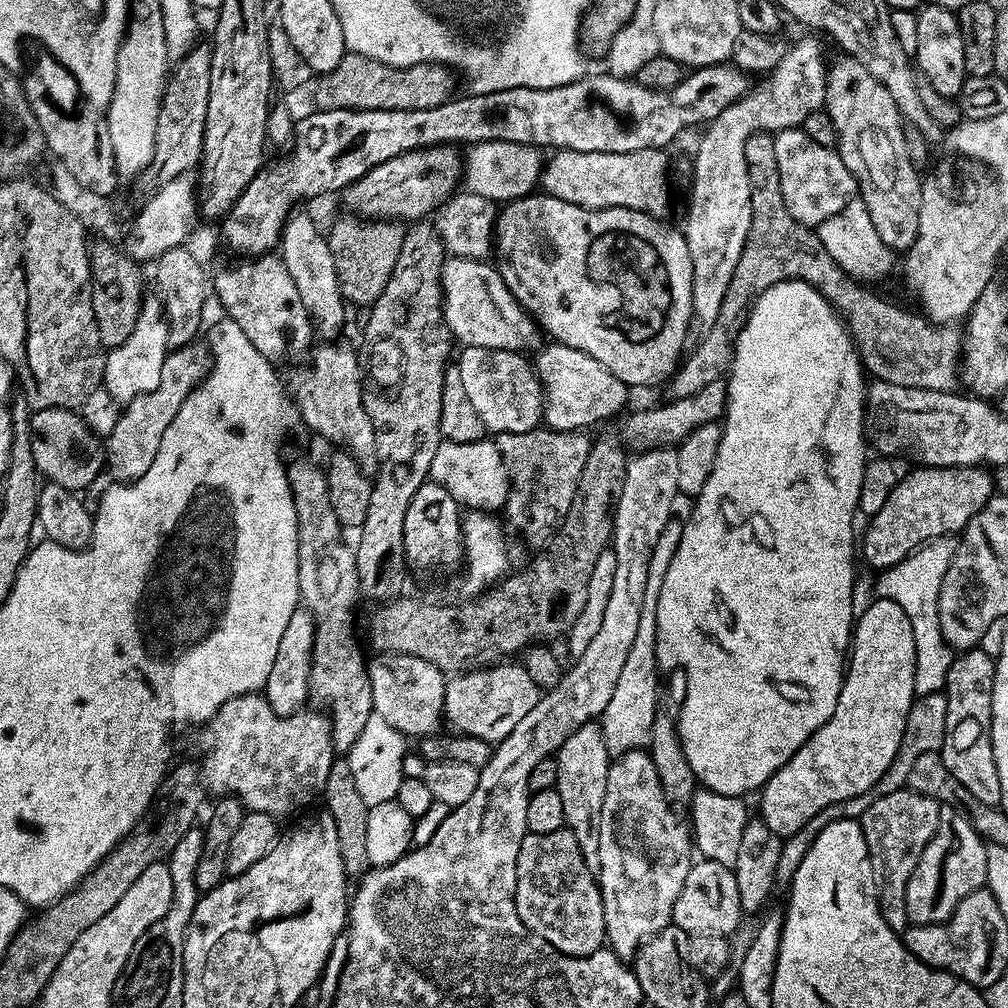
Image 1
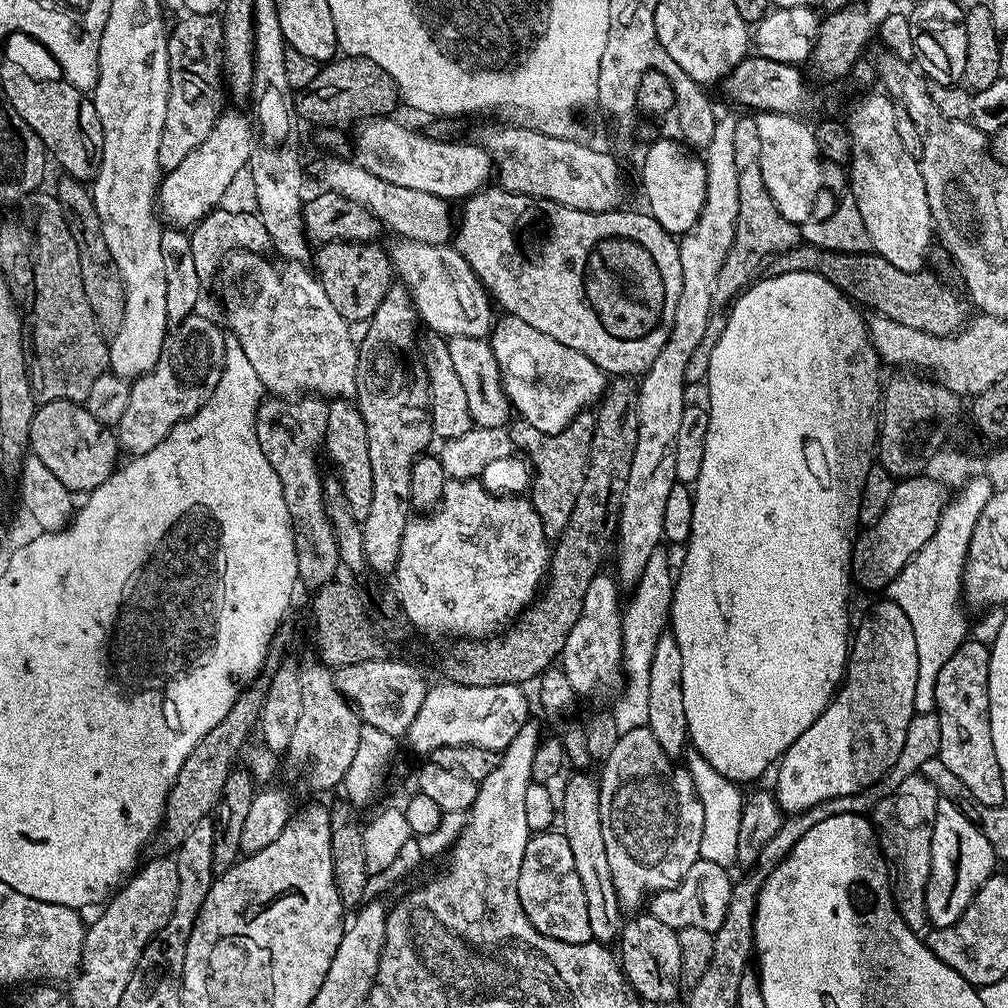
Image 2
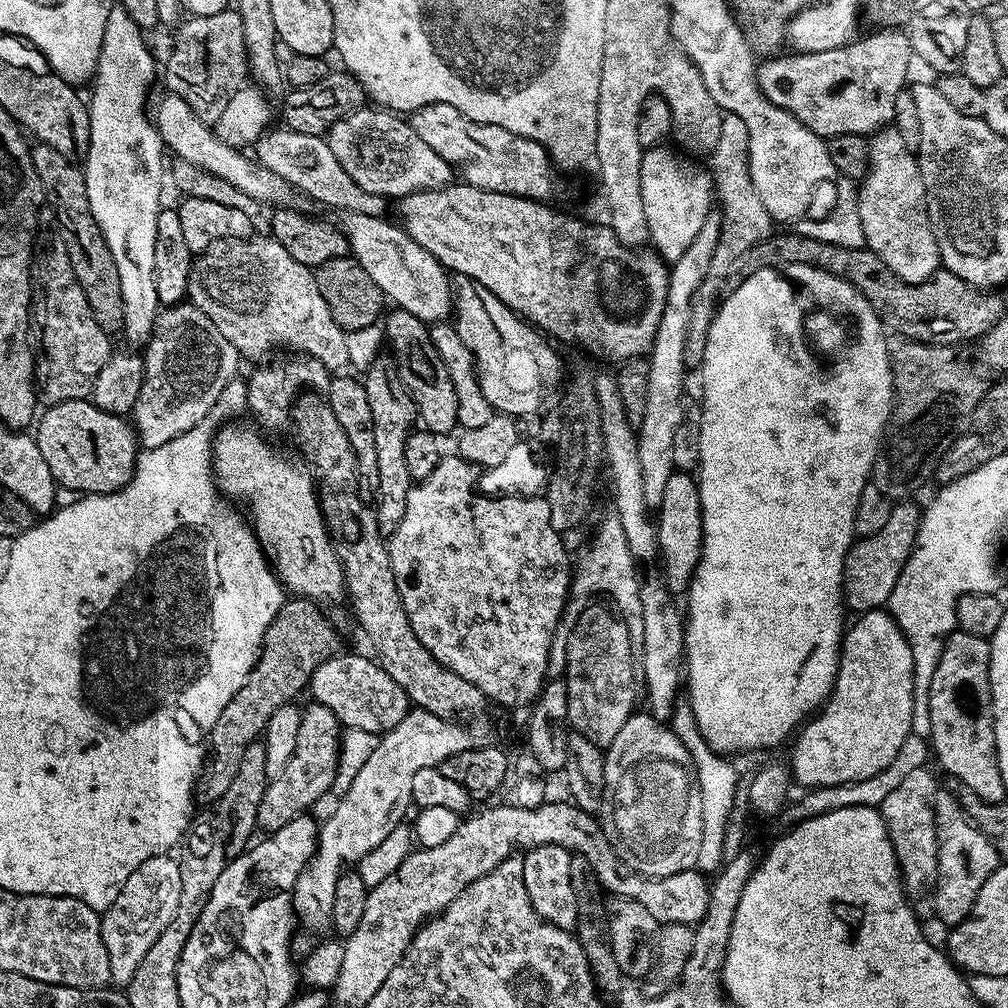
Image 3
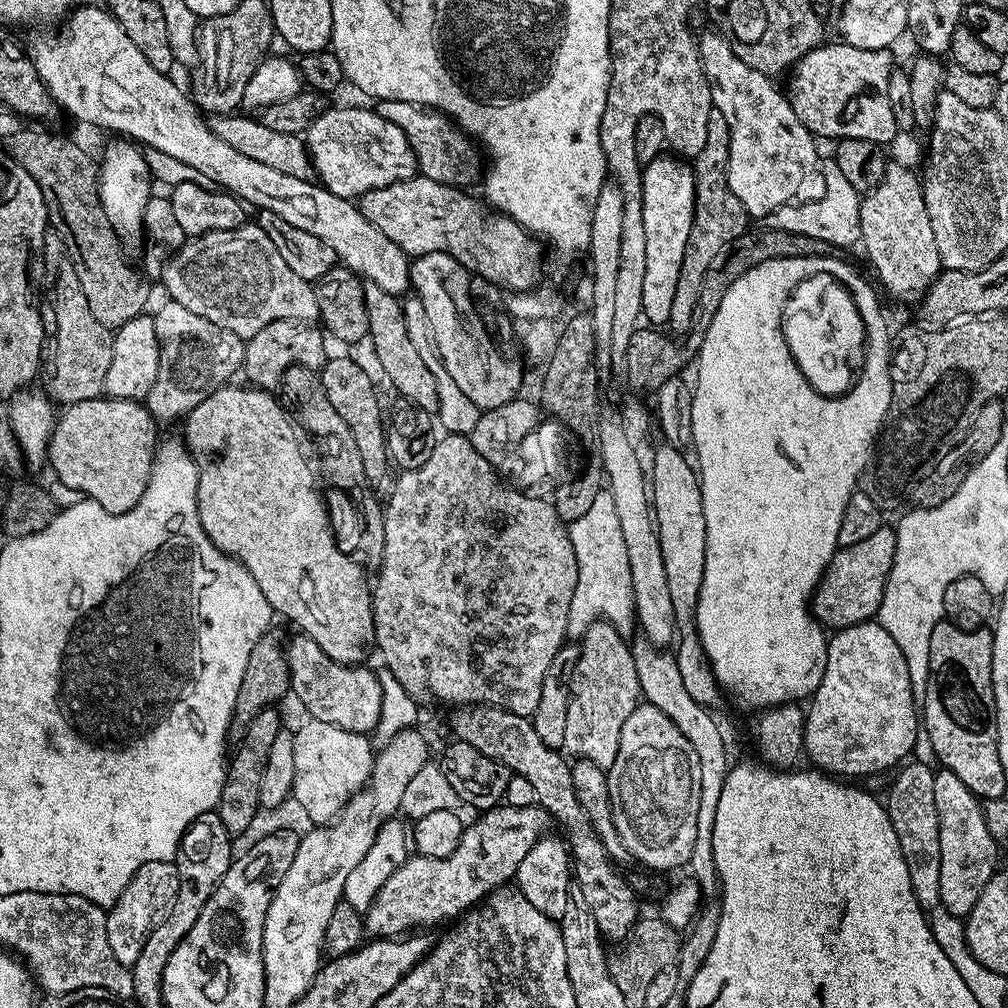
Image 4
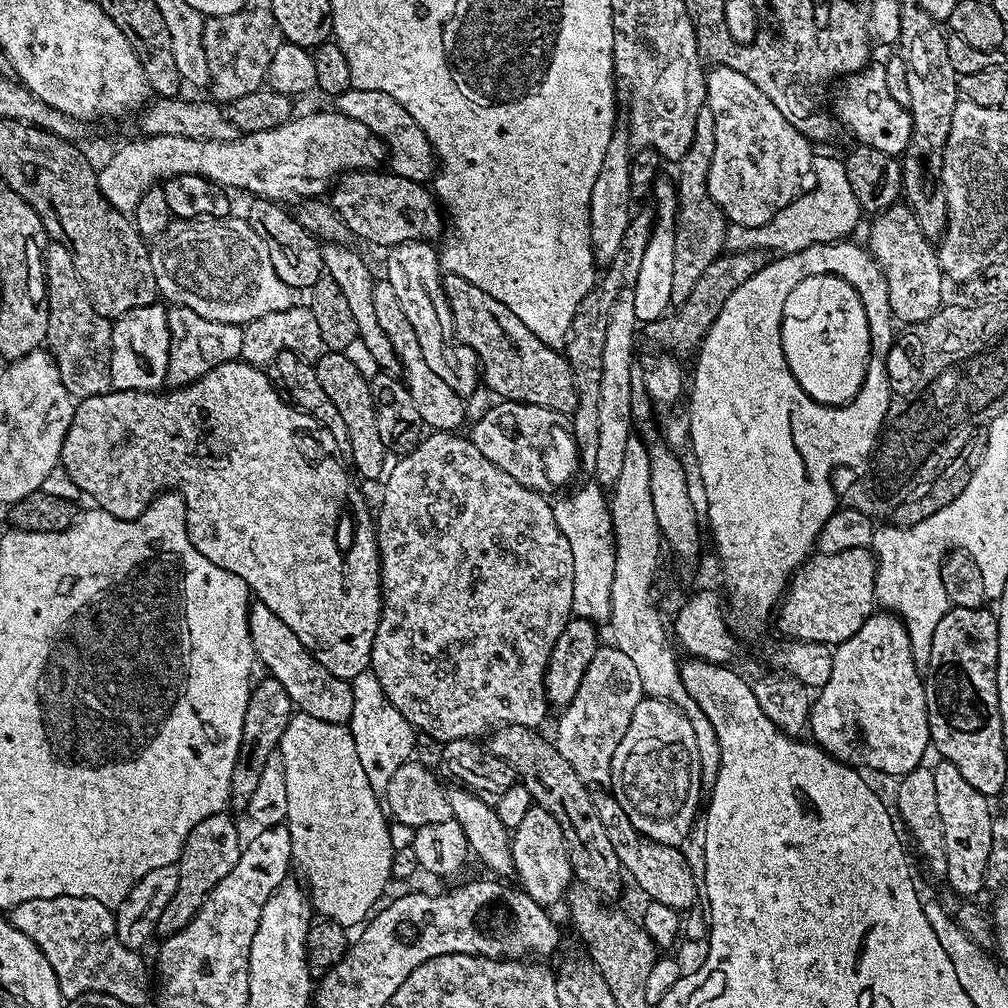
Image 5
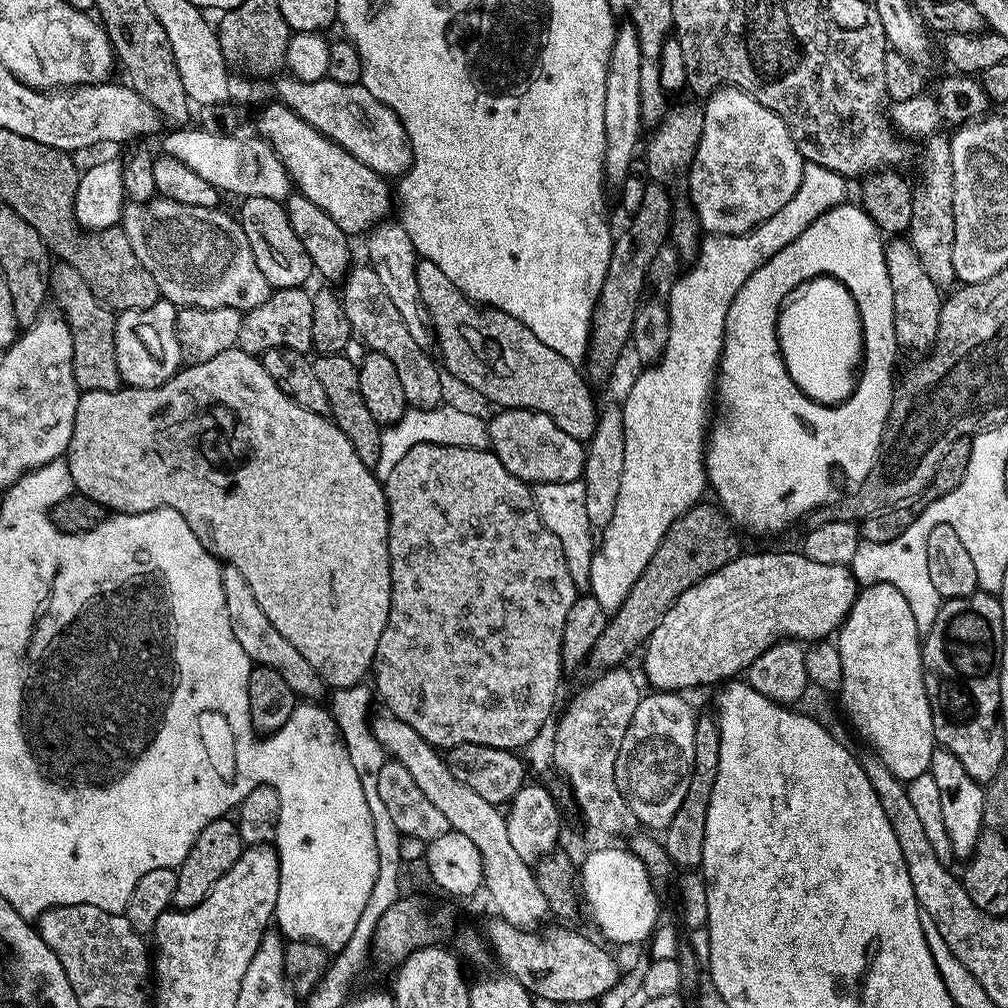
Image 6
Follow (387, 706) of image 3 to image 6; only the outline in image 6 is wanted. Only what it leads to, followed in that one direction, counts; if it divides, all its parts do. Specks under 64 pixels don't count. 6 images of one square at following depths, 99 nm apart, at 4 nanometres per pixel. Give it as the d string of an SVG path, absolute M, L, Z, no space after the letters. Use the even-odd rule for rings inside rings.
M225 567L223 574L226 614L232 623L234 638L238 638L238 646L242 646L242 650L246 650L253 665L265 664L278 670L278 674L282 674L282 678L286 678L290 690L294 690L297 697L304 699L305 696L305 701L308 702L319 701L321 699L319 696L326 691L326 685L320 674L314 670L314 666L310 666L310 662L306 662L306 658L302 658L302 654L298 654L297 648L291 642L286 642L286 638L282 638L282 634L278 634L278 630L274 630L270 618L266 618L266 614L262 614L262 606L258 606L258 602L254 600L254 594L250 590L246 578L242 578L242 574L238 574L236 568Z

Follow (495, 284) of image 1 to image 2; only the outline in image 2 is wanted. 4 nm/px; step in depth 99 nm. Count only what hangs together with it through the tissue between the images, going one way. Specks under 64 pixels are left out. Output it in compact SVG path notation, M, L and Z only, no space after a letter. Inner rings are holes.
M401 239L390 248L395 275L402 279L416 304L419 319L429 333L451 338L484 338L494 327L494 301L484 289L484 283L474 274L470 262L448 244L420 244L417 240Z

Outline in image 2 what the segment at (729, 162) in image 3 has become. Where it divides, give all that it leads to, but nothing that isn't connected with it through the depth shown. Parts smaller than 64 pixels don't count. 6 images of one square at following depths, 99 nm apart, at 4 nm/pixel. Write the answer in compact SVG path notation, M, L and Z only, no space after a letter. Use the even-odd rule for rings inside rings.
M744 114L736 121L734 128L734 166L738 168L738 222L736 223L736 233L734 234L734 242L730 246L730 254L726 254L726 262L722 266L722 270L718 270L718 278L714 282L714 294L712 295L712 306L714 310L710 314L708 329L706 330L706 338L702 338L702 342L698 342L698 347L694 350L694 354L690 357L690 362L686 366L686 381L689 385L696 384L705 379L710 366L710 354L714 350L716 340L720 337L721 330L724 329L726 319L725 313L720 313L720 308L727 309L729 305L735 301L736 297L749 287L757 279L758 269L765 262L772 259L773 256L790 250L796 244L801 243L800 225L790 222L786 218L782 218L782 214L778 210L778 206L774 206L774 198L770 198L770 190L766 190L766 182L762 180L762 162L760 155L762 154L761 135L758 134L758 122L755 115Z

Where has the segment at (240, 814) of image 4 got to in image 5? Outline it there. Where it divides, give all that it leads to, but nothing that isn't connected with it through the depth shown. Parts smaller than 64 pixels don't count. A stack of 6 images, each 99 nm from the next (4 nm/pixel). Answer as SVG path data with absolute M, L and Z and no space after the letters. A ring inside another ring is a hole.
M271 678L263 679L257 679L248 694L248 705L242 722L242 742L234 762L234 774L230 778L230 804L233 809L247 809L254 789L258 787L262 766L266 766L266 758L277 755L282 744L280 739L287 734L288 723L294 713L294 705L290 694L286 694L286 686Z

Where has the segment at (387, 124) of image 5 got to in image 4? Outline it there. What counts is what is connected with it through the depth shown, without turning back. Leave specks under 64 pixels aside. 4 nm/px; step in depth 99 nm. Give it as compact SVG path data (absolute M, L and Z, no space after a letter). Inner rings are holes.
M381 99L379 103L380 116L386 118L386 122L394 122L394 126L398 126L402 134L406 134L406 142L410 142L410 150L416 159L419 175L430 178L434 182L453 186L468 186L476 175L476 179L481 175L481 149L474 143L473 137L453 123L443 112L405 100Z

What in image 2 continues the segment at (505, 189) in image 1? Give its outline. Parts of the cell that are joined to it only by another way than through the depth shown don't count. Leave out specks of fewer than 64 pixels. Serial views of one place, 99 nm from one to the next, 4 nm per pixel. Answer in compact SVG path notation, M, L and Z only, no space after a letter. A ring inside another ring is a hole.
M373 118L359 125L360 133L356 136L355 163L364 168L374 178L382 178L382 182L394 182L394 186L410 186L410 190L426 190L426 194L434 194L449 202L463 202L475 192L489 187L494 176L494 165L490 154L479 144L455 144L452 138L437 138L431 134L423 136L420 132L411 132L396 118Z

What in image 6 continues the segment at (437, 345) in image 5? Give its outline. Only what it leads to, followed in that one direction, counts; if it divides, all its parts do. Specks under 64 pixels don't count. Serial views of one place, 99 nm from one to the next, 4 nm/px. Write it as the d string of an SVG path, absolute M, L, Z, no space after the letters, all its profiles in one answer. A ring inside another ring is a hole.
M385 222L369 231L368 260L367 263L378 274L390 302L402 314L402 322L406 322L406 330L410 330L410 338L418 342L418 346L428 350L433 347L434 333L428 319L428 313L424 311L424 305L420 303L420 291L418 290L418 278L416 277L416 247L410 242L410 234L406 234L403 224L399 222Z

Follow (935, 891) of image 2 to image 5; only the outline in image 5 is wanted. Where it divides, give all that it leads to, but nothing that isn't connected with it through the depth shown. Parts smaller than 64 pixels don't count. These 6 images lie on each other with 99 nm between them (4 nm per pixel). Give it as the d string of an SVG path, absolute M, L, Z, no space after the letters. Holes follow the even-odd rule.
M943 758L937 761L932 773L938 794L938 814L942 814L942 830L946 834L946 883L960 896L976 896L984 888L994 812L988 809L989 797L974 790L974 786L962 778L958 766Z

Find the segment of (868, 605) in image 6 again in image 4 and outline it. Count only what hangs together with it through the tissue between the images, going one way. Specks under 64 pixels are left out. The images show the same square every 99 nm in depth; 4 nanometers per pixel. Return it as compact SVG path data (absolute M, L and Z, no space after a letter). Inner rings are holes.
M879 622L867 624L855 624L849 628L842 628L831 633L828 641L828 653L826 654L826 674L822 674L822 682L818 690L813 692L810 703L806 708L804 718L804 751L807 759L812 759L817 769L831 774L836 778L856 778L852 776L872 776L875 772L884 772L887 768L895 769L903 765L909 759L912 747L916 744L916 735L921 735L922 720L918 715L918 702L912 693L910 686L910 670L906 670L906 658L902 658L902 652L898 650L898 642L890 638L890 634L884 632L884 627Z

